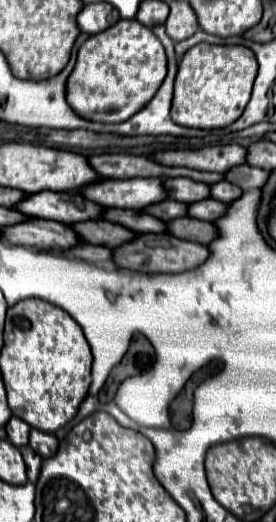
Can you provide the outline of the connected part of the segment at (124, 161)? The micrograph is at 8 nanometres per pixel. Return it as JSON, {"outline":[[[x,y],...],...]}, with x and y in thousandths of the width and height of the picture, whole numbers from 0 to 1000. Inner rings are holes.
{"outline":[[[373,293],[373,297],[330,297],[322,316],[344,324],[359,339],[692,339],[728,351],[786,351],[808,343],[793,331],[721,331],[707,324],[670,320],[583,320],[562,308],[504,297],[446,297],[446,293]]]}

